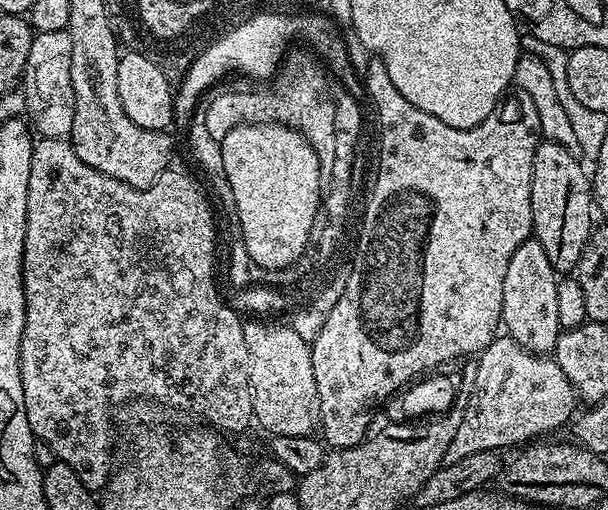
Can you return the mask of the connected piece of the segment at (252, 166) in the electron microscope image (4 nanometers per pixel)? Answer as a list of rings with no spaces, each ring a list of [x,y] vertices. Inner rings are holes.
[[[243,124],[234,127],[228,132],[226,137],[219,141],[222,151],[222,163],[224,164],[225,175],[228,177],[230,191],[233,192],[234,203],[236,204],[235,218],[240,219],[239,236],[243,238],[246,245],[246,251],[254,263],[258,263],[267,269],[282,269],[292,265],[303,254],[304,248],[308,245],[308,239],[311,235],[311,228],[314,227],[315,213],[319,209],[321,193],[319,187],[320,165],[319,157],[315,153],[314,147],[307,141],[299,131],[290,128],[287,125],[260,125]]]

